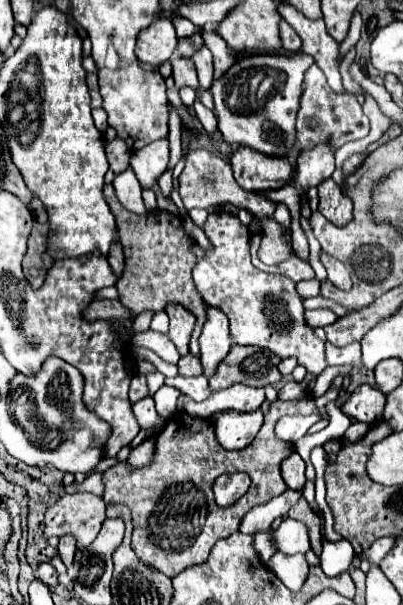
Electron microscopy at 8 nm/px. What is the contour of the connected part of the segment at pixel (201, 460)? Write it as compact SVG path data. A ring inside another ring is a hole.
M313 400L273 402L255 440L239 452L231 452L219 446L209 420L193 418L185 412L173 414L165 428L157 434L155 462L151 462L151 466L145 466L143 470L131 470L123 460L103 472L105 504L125 504L131 510L131 548L135 550L135 556L169 578L175 578L181 570L193 564L203 564L211 546L217 540L237 532L239 522L253 506L269 502L287 488L281 478L281 462L291 456L293 448L273 434L277 420L283 414L293 416L315 412L317 408ZM237 470L243 470L251 476L251 488L243 500L237 500L231 508L219 508L213 500L213 480L221 474Z

